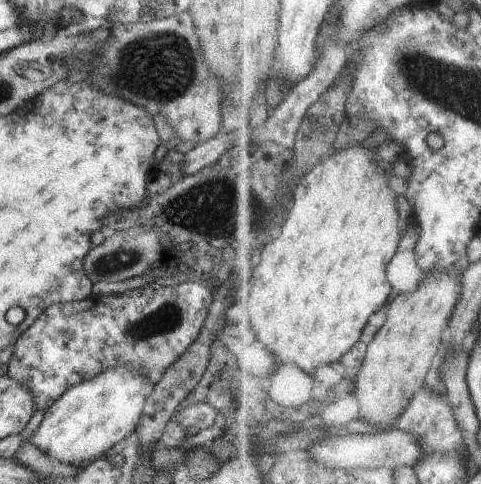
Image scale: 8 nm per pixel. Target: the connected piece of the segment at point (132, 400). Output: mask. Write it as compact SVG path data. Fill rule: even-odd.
M132 364L106 368L88 381L80 382L60 396L47 410L29 442L66 465L81 466L105 458L117 442L139 424L144 404L156 380Z

